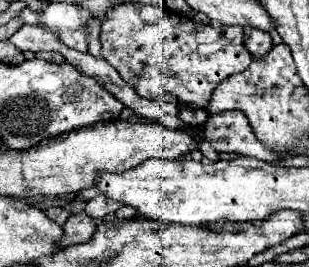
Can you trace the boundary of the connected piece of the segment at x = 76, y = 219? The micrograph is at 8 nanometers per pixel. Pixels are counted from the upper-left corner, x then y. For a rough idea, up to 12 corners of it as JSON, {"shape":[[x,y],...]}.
{"shape":[[85,212],[73,214],[63,226],[59,248],[87,242],[97,224]]}

